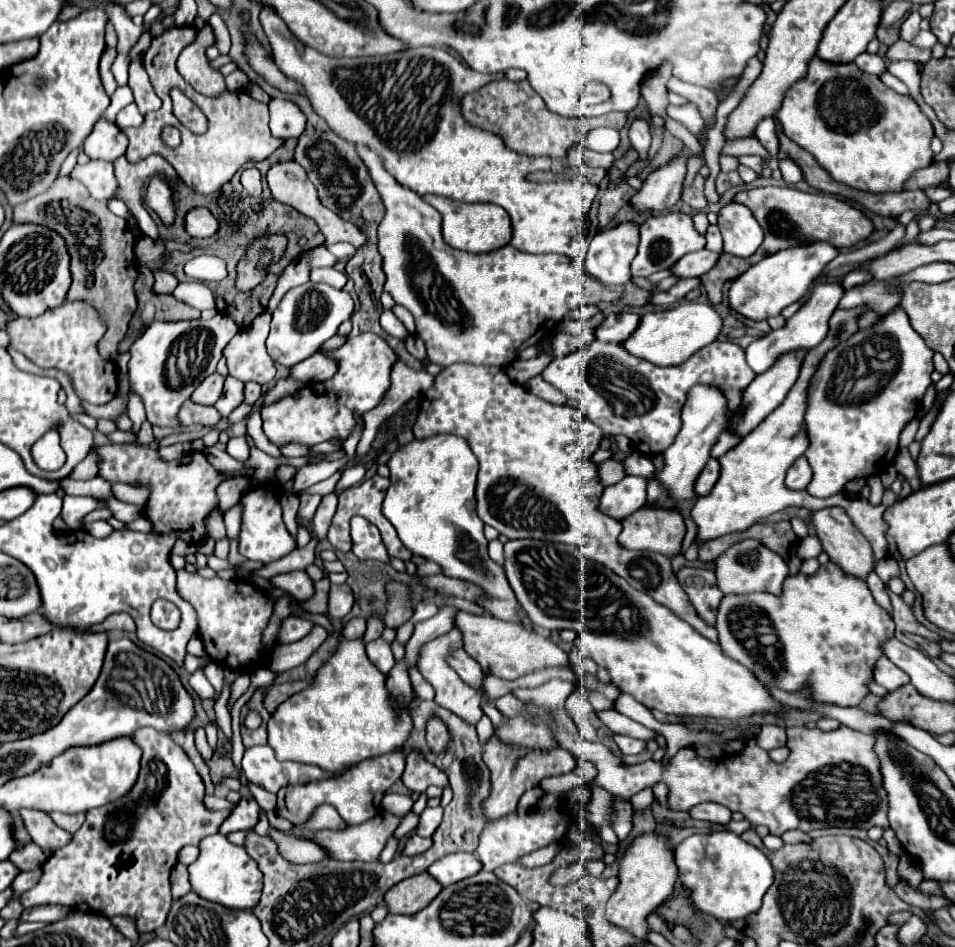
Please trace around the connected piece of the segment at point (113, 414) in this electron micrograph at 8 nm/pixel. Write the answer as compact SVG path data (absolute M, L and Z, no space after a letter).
M125 374L123 379L119 383L119 390L122 394L121 397L116 397L105 405L92 405L88 402L81 401L86 414L96 419L105 418L109 420L115 420L119 415L125 413L127 403L129 400L129 385L128 375Z

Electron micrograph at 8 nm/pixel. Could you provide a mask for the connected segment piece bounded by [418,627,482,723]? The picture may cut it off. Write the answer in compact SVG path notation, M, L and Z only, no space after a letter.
M456 627L432 641L428 641L426 645L420 647L420 653L418 653L418 669L420 673L430 681L430 685L436 689L436 703L440 707L446 707L450 709L452 713L460 715L464 721L468 723L478 723L480 717L482 717L482 709L480 709L480 703L482 703L482 693L472 689L470 685L464 685L464 681L460 679L460 675L456 675L456 671L448 665L448 657L452 655L452 649L460 649L464 645L462 641L462 631Z

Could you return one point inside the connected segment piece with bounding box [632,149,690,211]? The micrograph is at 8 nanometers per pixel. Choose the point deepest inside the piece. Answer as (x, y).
(661, 190)

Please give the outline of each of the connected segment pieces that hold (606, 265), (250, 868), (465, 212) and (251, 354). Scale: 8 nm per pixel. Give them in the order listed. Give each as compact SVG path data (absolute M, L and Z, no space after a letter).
M624 221L616 227L598 231L585 260L585 268L604 285L624 285L630 279L628 263L636 255L638 223Z
M210 835L200 841L200 857L188 865L192 891L212 903L228 909L254 909L262 893L262 873L250 861L244 847L228 843L224 835Z
M424 195L424 201L428 201L442 215L442 237L452 249L470 251L470 253L484 253L484 251L504 247L512 237L510 217L500 205L456 203L454 199L440 197L440 195Z
M268 311L260 313L250 329L238 331L222 351L230 375L243 383L256 381L264 385L276 375L274 361L266 351L270 319L272 315Z

